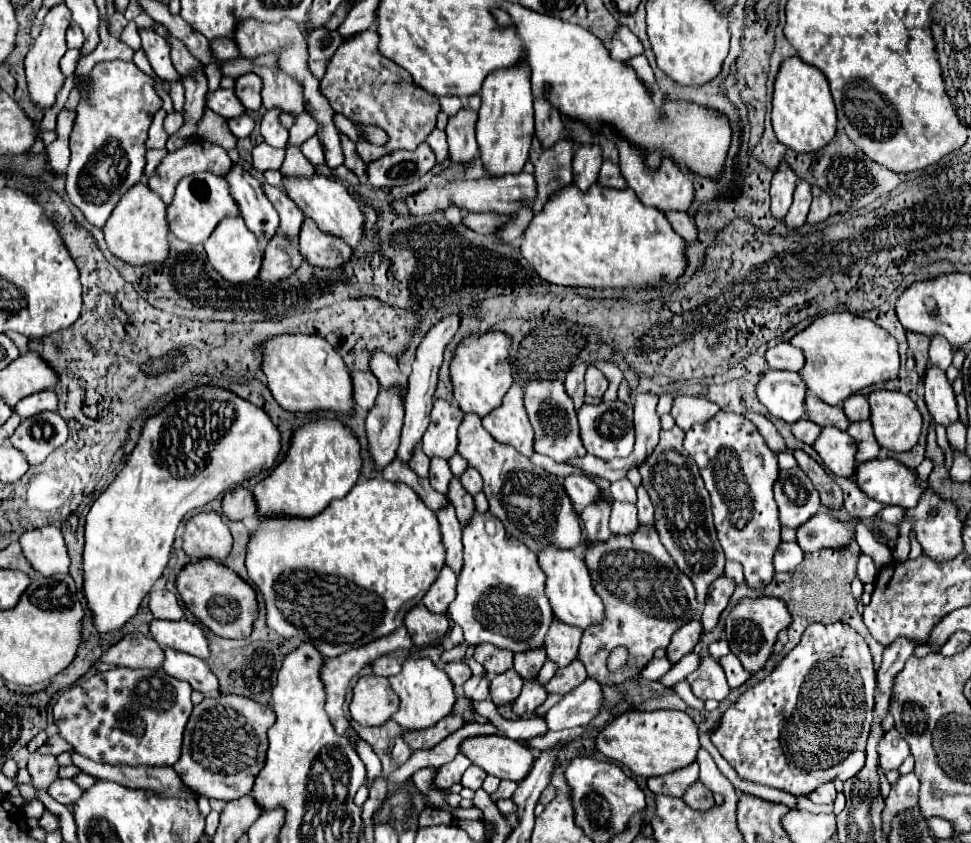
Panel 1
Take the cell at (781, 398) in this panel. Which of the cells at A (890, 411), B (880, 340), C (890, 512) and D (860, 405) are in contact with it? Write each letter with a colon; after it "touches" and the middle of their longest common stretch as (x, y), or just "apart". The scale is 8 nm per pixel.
A: apart
B: touches (803, 381)
C: apart
D: apart

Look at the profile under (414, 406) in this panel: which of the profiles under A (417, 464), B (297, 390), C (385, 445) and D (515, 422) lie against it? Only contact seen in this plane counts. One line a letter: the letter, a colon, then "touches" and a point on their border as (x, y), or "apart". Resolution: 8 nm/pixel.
A: touches (412, 454)
B: apart
C: touches (401, 428)
D: apart

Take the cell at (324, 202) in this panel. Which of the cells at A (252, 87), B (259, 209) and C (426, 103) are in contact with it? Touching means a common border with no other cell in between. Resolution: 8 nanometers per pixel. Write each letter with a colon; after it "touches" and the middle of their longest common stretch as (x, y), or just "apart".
A: apart
B: apart
C: apart

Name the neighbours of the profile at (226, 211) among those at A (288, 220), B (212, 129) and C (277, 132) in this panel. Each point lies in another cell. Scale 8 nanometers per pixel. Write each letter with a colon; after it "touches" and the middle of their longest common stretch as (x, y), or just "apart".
A: apart
B: apart
C: apart

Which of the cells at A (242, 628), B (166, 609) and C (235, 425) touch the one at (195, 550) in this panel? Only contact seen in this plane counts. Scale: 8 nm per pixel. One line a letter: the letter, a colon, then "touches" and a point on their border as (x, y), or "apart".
A: touches (205, 558)
B: apart
C: touches (188, 515)

